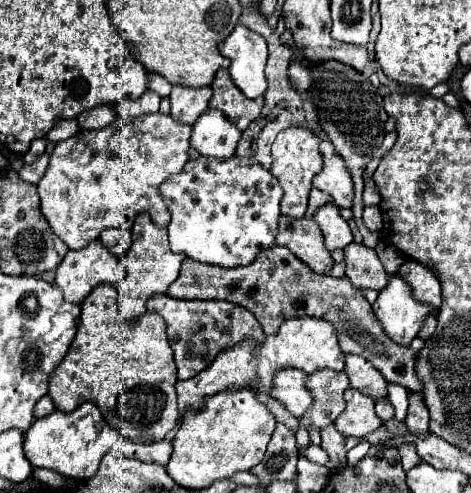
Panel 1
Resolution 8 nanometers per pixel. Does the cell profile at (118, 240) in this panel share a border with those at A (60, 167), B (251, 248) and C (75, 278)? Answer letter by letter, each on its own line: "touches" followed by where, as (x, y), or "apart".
A: touches (113, 227)
B: apart
C: touches (108, 249)

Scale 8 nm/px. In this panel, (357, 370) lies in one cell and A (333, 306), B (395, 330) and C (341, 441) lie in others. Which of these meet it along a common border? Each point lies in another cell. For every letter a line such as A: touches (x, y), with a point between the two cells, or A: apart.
A: touches (368, 361)
B: apart
C: apart

